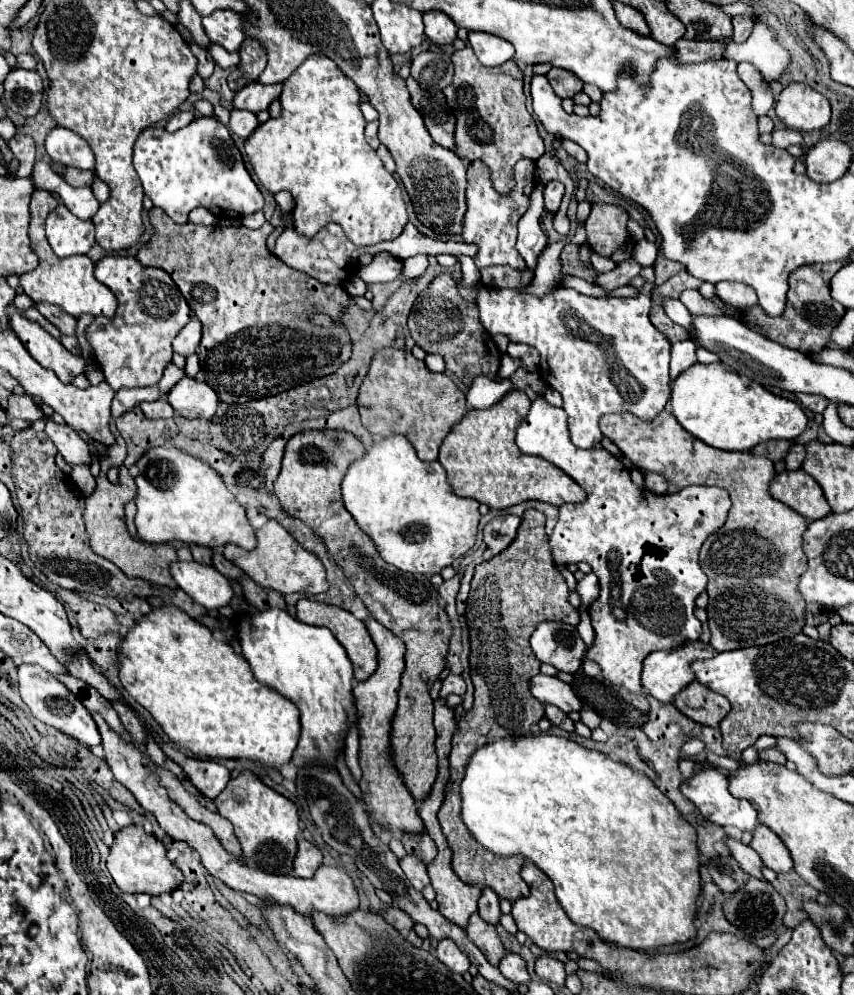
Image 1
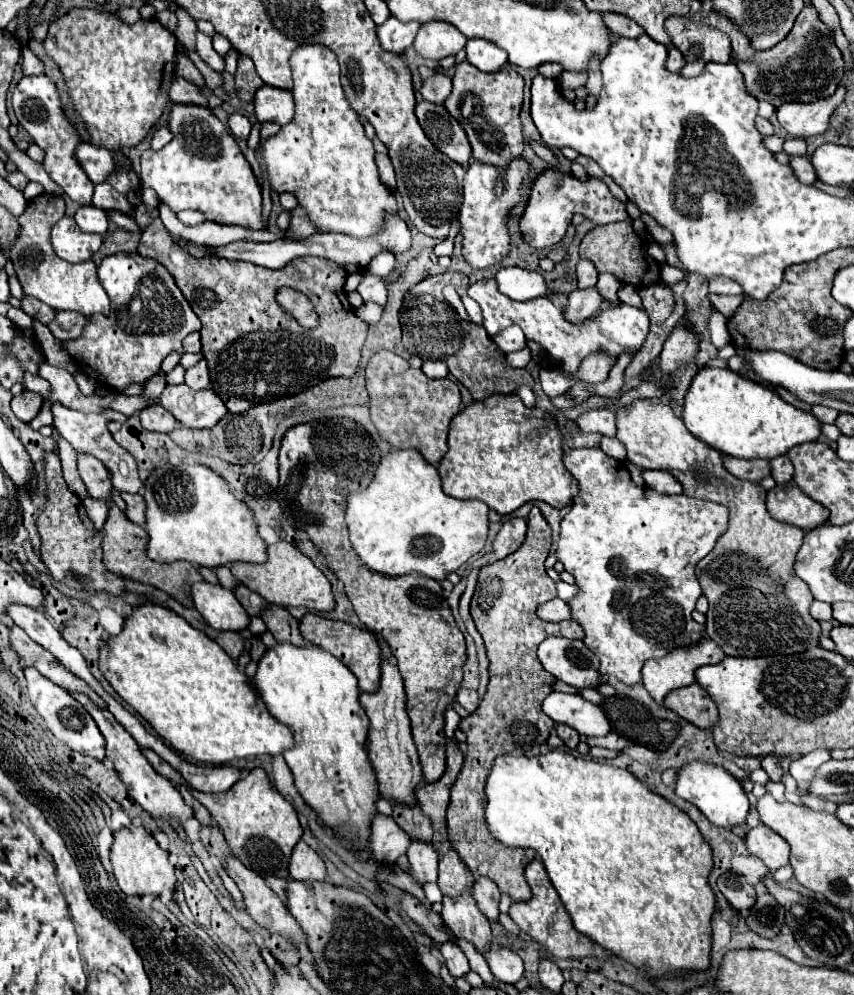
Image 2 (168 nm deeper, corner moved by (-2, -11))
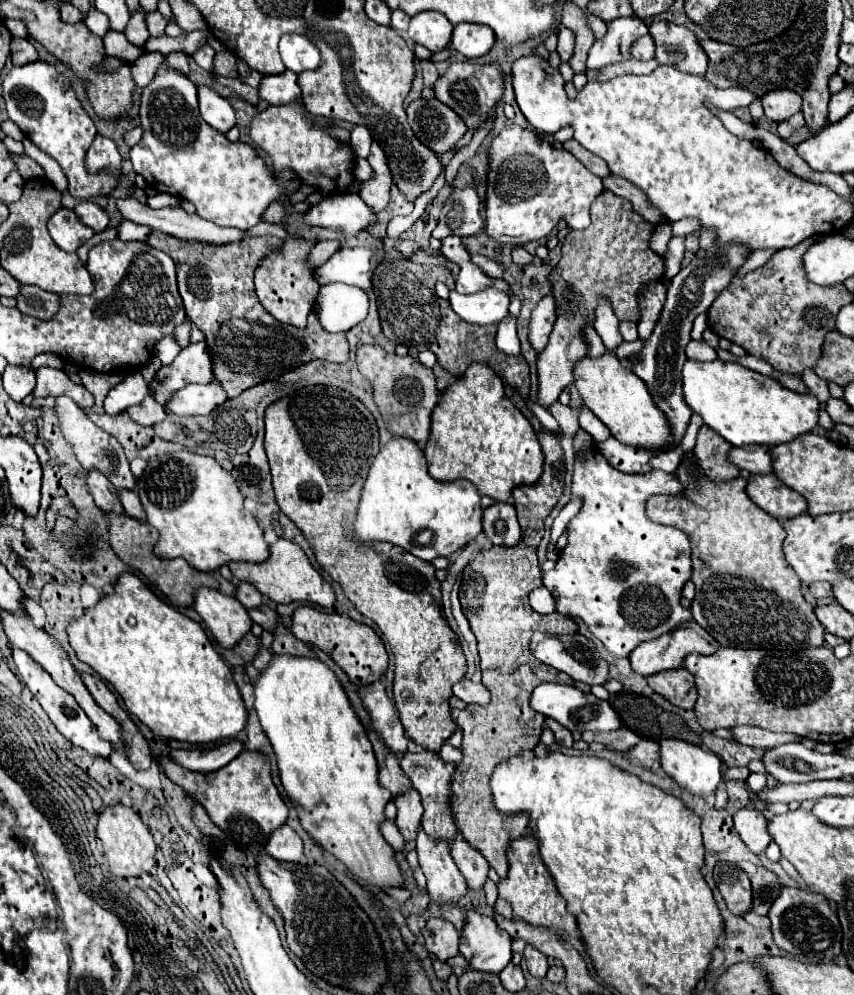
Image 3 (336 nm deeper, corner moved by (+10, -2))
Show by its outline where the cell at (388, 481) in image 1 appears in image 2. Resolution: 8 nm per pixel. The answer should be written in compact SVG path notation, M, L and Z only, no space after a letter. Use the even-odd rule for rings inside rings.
M394 448L380 460L372 482L362 490L350 492L346 524L356 554L370 570L386 576L404 576L416 572L432 580L444 580L450 572L456 572L468 558L484 548L488 534L488 510L490 508L480 500L456 500L446 496L442 492L438 470L430 466L418 450Z

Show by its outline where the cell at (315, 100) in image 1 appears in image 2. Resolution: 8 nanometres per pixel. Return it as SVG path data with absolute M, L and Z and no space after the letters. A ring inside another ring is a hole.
M304 44L290 58L294 78L294 118L280 128L278 134L262 140L256 148L260 152L270 188L278 194L290 192L298 198L298 206L304 208L306 216L314 224L316 232L340 232L354 238L374 238L382 232L388 216L398 214L394 192L382 182L374 162L374 146L364 134L364 126L340 84L340 68L336 54L320 44Z

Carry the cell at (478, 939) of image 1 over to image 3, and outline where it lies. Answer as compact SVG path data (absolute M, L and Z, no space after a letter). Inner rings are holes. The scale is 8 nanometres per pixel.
M420 827L416 835L416 851L428 881L428 893L434 901L456 901L466 893L468 885L450 857L448 841L428 837Z

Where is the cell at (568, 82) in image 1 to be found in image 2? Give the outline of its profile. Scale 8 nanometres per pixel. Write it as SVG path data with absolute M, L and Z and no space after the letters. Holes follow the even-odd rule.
M562 72L560 74L560 78L558 78L558 86L562 88L562 90L576 90L576 88L582 88L582 86L586 86L586 78L588 76L584 76L584 74L580 74L580 72Z

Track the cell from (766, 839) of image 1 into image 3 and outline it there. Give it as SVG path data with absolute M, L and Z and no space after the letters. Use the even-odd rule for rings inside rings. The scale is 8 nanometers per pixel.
M740 809L736 815L734 815L734 825L742 837L742 841L746 843L746 847L752 851L752 853L762 853L768 843L772 841L772 837L768 835L768 819L764 817L764 813L756 811L756 809Z

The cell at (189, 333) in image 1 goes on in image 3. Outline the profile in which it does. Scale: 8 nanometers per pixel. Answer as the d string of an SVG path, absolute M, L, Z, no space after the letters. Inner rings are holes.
M182 323L174 329L174 337L180 343L180 347L188 347L190 345L190 323Z

